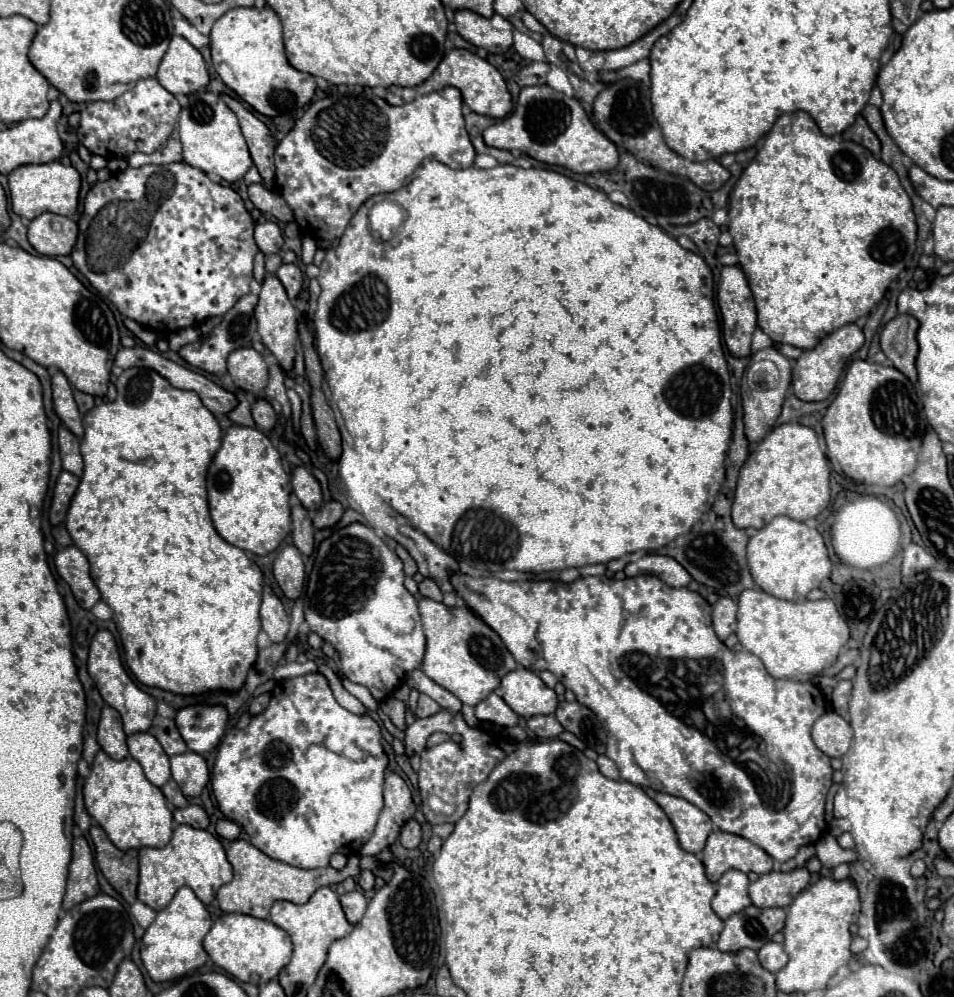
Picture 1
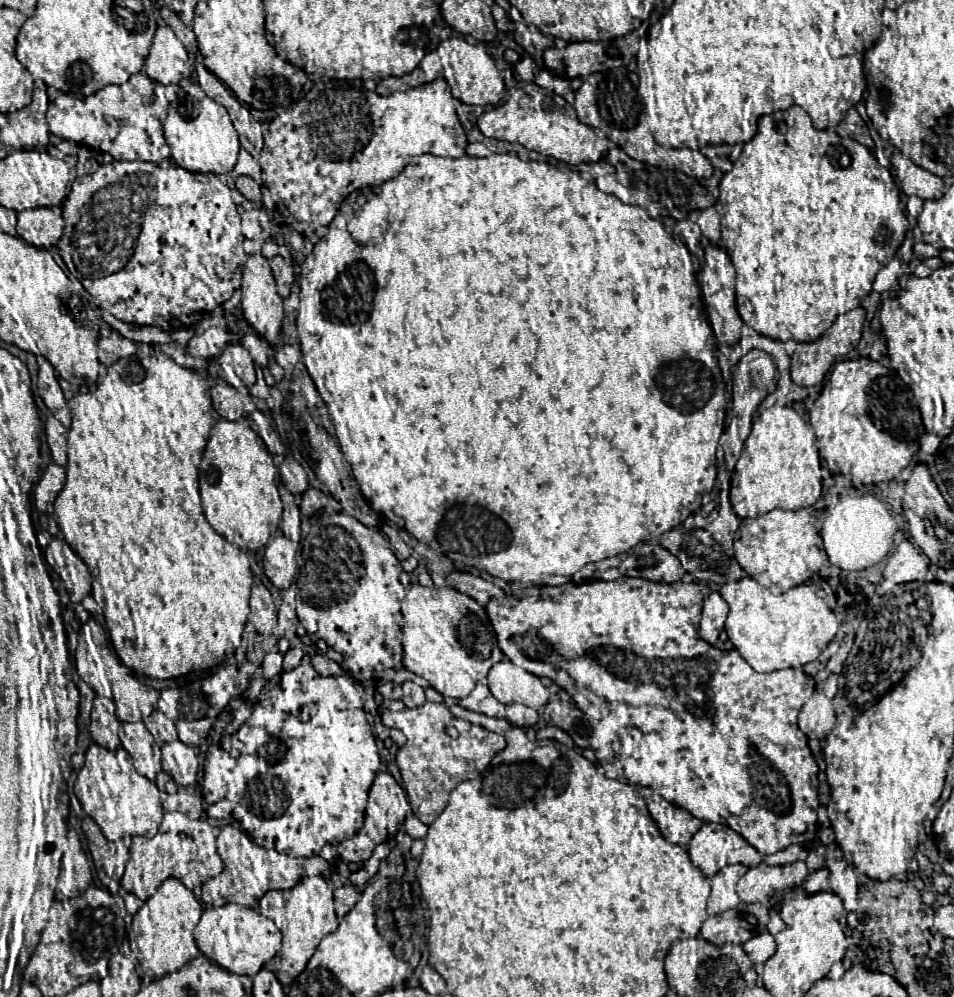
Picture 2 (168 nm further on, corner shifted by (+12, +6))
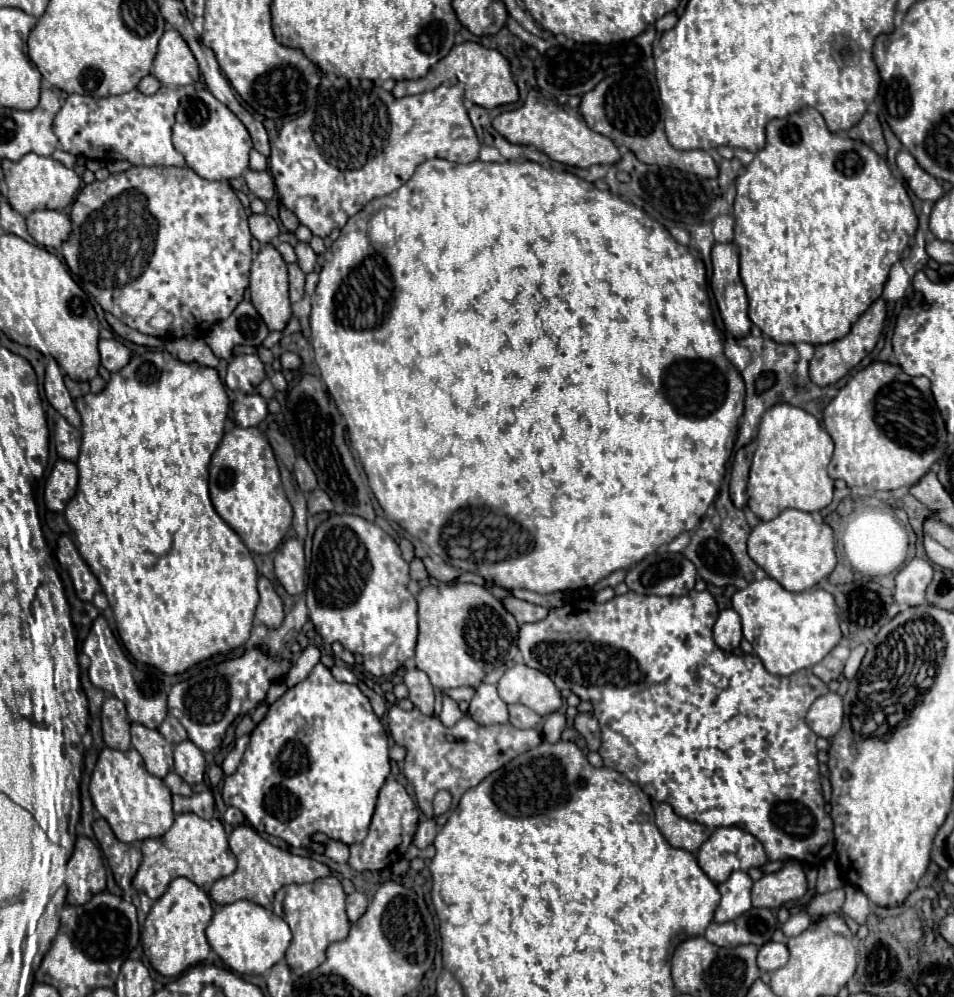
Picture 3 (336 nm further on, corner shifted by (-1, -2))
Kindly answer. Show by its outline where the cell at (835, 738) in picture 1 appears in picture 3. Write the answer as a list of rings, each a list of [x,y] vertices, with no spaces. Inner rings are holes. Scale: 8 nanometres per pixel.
[[[826,693],[812,703],[806,715],[806,723],[818,737],[832,739],[842,729],[842,717],[842,697],[838,693]]]

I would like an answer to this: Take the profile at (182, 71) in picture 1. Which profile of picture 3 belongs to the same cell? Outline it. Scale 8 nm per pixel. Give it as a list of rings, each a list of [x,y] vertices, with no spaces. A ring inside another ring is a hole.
[[[166,29],[162,35],[152,73],[162,85],[188,85],[200,79],[196,59],[176,29]]]

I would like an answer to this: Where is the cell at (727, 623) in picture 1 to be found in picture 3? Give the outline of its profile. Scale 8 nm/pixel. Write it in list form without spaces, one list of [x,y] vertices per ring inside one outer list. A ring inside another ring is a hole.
[[[733,608],[721,610],[712,629],[716,645],[724,651],[732,651],[740,645],[742,629],[740,629],[740,615]]]

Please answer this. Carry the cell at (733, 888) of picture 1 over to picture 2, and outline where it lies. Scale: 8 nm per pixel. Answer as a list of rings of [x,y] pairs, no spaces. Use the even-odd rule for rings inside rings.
[[[731,865],[723,867],[717,875],[711,877],[711,895],[707,901],[709,915],[725,913],[727,909],[731,909],[739,903],[739,897],[735,891],[737,881],[739,881],[739,873]]]

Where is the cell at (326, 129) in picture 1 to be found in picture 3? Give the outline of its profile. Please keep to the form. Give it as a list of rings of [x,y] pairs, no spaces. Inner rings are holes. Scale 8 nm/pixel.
[[[338,81],[334,83],[330,89],[322,91],[318,95],[318,103],[316,107],[308,109],[304,115],[300,115],[298,119],[286,123],[280,133],[278,133],[278,139],[274,141],[272,145],[272,155],[270,155],[270,173],[274,177],[274,183],[276,183],[276,193],[282,201],[282,205],[286,209],[290,209],[298,221],[302,225],[306,225],[314,235],[318,237],[328,237],[332,233],[332,229],[342,229],[348,221],[348,217],[356,215],[368,201],[372,201],[374,197],[382,197],[382,195],[388,195],[392,193],[394,189],[402,187],[416,171],[416,167],[428,159],[434,159],[434,157],[440,157],[440,159],[446,159],[446,161],[454,161],[454,163],[472,163],[478,159],[478,151],[480,151],[480,143],[478,143],[478,137],[474,135],[474,129],[472,129],[472,123],[468,119],[468,113],[464,109],[464,85],[462,83],[450,83],[450,85],[440,85],[436,87],[434,91],[426,91],[426,93],[420,93],[420,95],[410,95],[410,97],[402,97],[402,99],[396,99],[392,97],[390,93],[386,93],[378,83],[374,81]]]

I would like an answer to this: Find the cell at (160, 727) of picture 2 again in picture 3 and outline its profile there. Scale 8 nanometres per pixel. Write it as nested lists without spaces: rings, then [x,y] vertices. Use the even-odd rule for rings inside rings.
[[[168,715],[164,721],[162,721],[162,725],[158,727],[158,731],[166,737],[166,741],[170,741],[172,745],[178,745],[178,743],[182,743],[182,741],[186,741],[188,739],[188,735],[186,735],[186,729],[180,725],[180,721],[176,719],[176,717],[172,717],[172,715]]]

